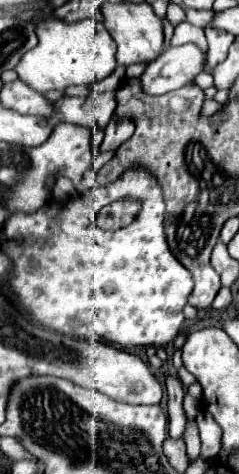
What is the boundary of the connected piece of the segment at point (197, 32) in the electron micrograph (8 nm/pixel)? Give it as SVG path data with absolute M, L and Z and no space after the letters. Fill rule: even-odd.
M188 21L180 23L176 29L174 29L174 35L170 39L170 45L176 47L176 45L184 45L184 43L194 43L202 49L202 53L206 55L208 51L208 45L206 45L206 37L204 37L204 31L200 27L194 27L190 25Z

